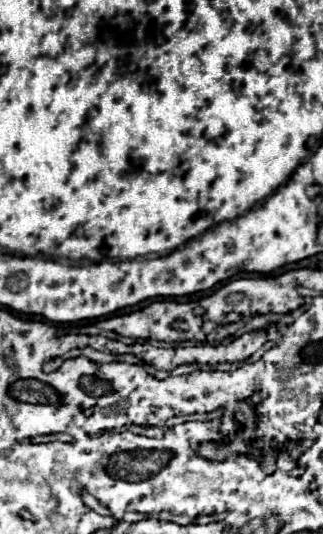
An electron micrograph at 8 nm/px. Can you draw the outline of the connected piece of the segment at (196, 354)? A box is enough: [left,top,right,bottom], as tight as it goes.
[173,344,221,366]

